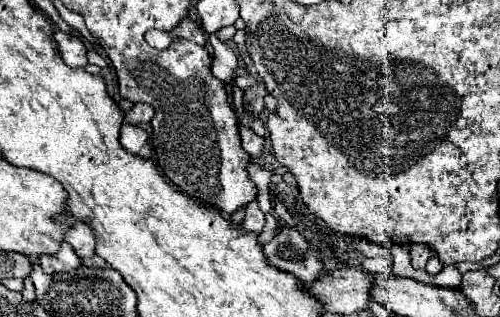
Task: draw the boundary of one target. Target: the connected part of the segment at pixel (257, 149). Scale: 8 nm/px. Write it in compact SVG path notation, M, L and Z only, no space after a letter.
M240 125L238 129L240 129L240 137L242 137L242 147L244 147L244 151L248 151L252 159L258 159L258 157L262 155L262 151L264 151L264 139L258 137L258 135L256 135L250 127L246 127L246 125Z

